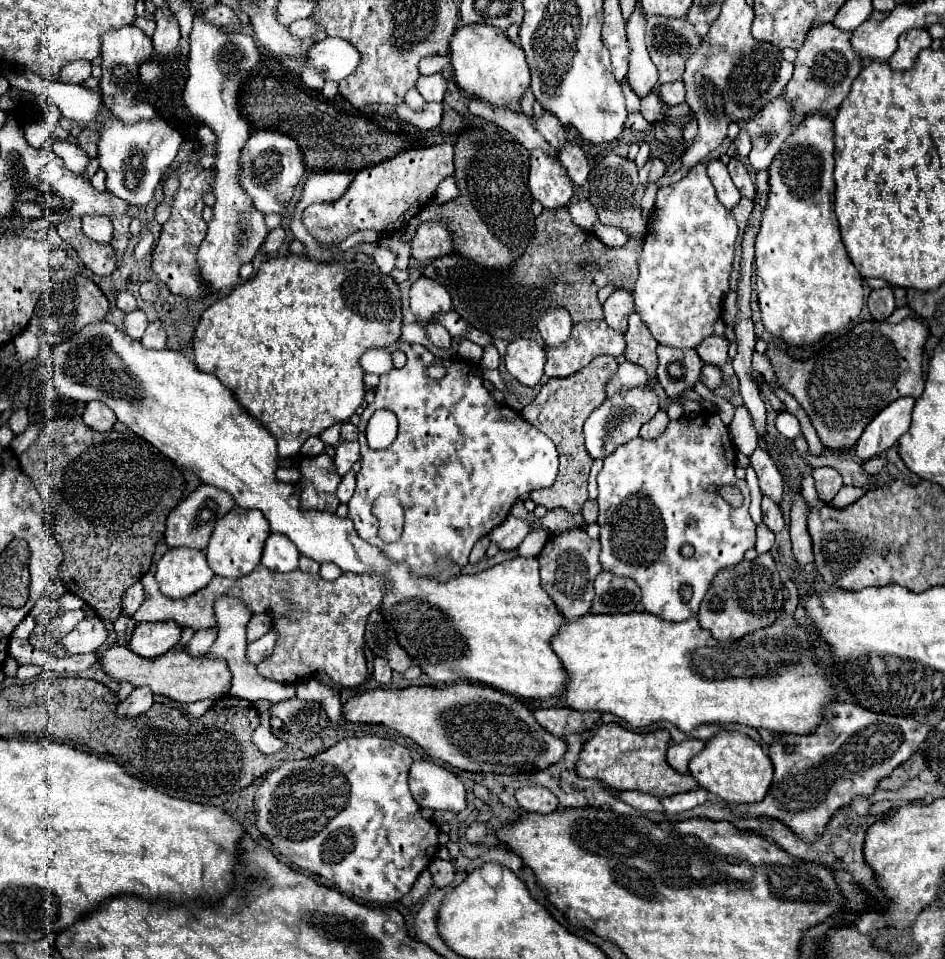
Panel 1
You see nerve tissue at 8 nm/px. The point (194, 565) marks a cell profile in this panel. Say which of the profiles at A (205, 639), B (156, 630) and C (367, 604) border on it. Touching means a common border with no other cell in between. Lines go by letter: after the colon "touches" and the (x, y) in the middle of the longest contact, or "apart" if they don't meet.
A: apart
B: apart
C: touches (178, 598)

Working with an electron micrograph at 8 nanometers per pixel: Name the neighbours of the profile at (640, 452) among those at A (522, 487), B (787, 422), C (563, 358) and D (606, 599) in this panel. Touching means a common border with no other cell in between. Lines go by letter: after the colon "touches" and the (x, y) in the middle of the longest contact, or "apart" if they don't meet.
A: apart
B: apart
C: apart
D: touches (630, 580)

